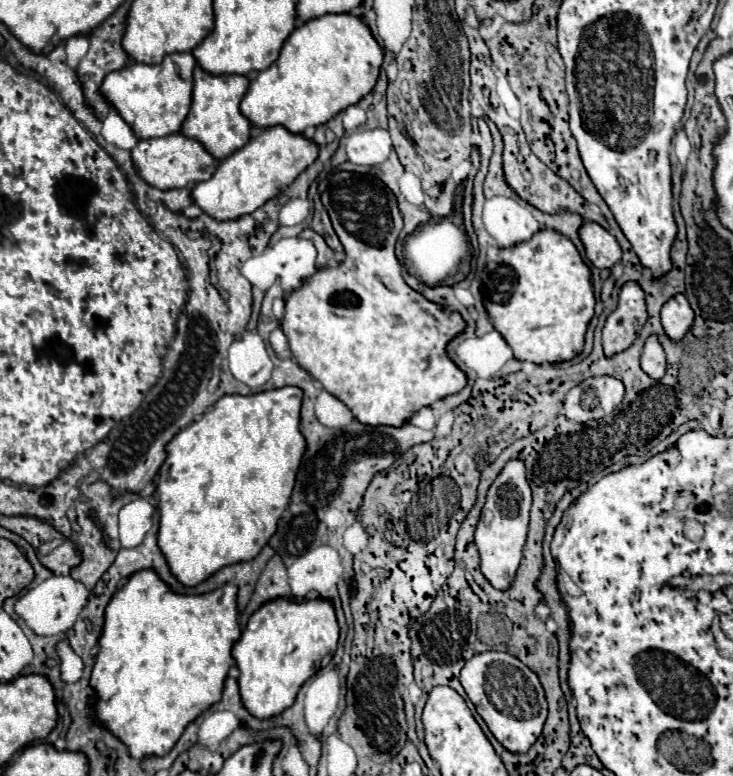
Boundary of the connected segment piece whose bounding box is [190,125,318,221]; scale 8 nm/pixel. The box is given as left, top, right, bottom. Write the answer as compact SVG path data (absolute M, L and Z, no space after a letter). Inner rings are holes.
M276 125L256 133L242 149L220 161L214 175L208 181L194 185L190 195L194 205L218 221L240 219L276 197L276 193L288 187L308 165L316 161L316 157L318 149L310 139L288 133L284 127Z

